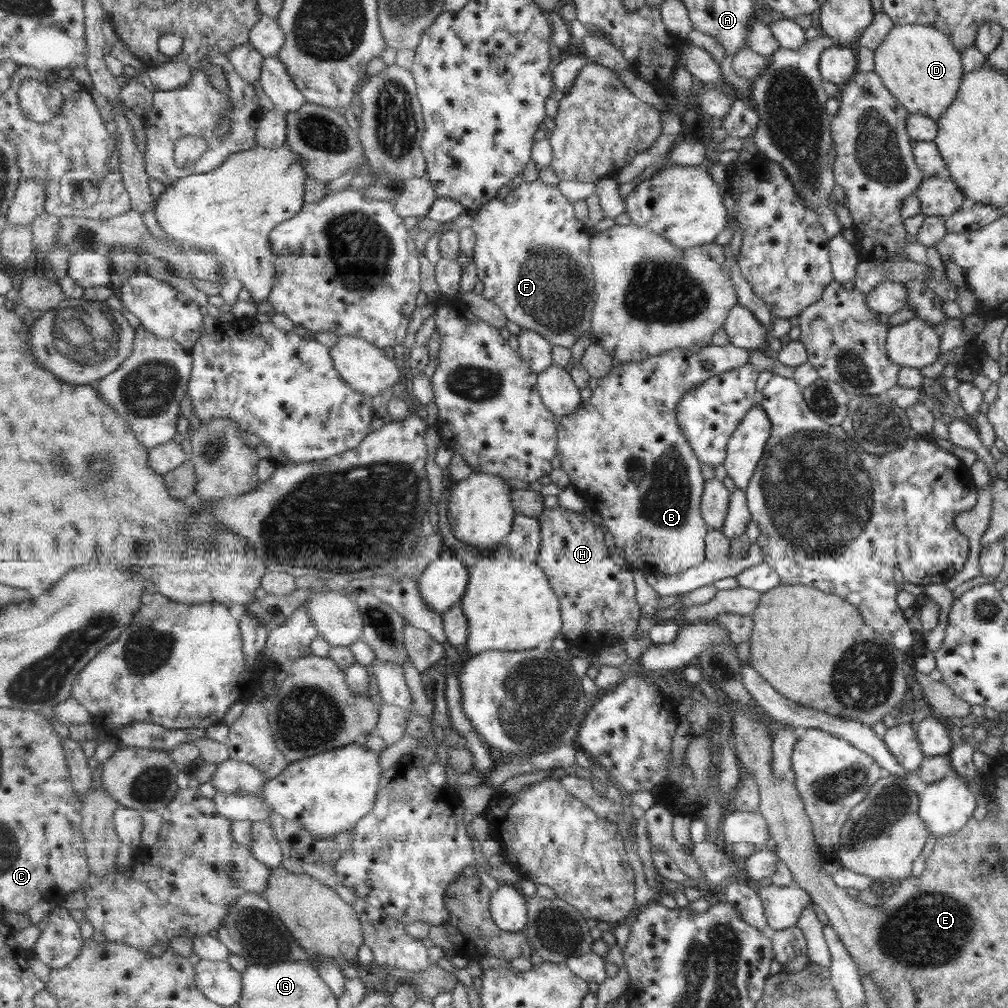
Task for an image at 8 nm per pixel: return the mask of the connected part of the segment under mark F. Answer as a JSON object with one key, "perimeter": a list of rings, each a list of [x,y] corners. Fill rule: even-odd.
{"perimeter":[[[539,179],[533,182],[523,181],[520,185],[511,188],[505,198],[496,197],[491,199],[489,203],[482,205],[476,212],[472,213],[472,216],[474,221],[471,228],[477,234],[478,242],[474,256],[470,260],[476,265],[477,280],[484,285],[482,296],[485,296],[491,303],[499,306],[510,321],[513,321],[522,329],[538,332],[541,336],[547,338],[551,344],[570,349],[575,346],[575,342],[579,338],[583,338],[588,333],[592,336],[592,315],[594,314],[596,302],[596,282],[594,279],[594,267],[590,261],[591,236],[587,232],[582,232],[588,226],[585,226],[585,223],[579,220],[575,210],[573,210],[573,203],[561,193],[559,186],[545,184],[543,180]]]}

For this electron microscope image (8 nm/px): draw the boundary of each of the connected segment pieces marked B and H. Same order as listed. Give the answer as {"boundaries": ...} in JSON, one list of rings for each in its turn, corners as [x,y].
{"boundaries":[[[[731,343],[725,346],[707,345],[698,349],[696,353],[691,353],[688,349],[673,349],[666,353],[649,357],[647,360],[634,363],[623,363],[613,367],[607,376],[598,381],[591,398],[582,405],[574,413],[562,416],[558,425],[558,453],[561,466],[570,476],[571,484],[589,502],[591,509],[595,510],[601,517],[608,532],[613,536],[615,545],[624,550],[625,559],[631,565],[636,567],[645,574],[655,573],[664,575],[676,575],[682,573],[691,566],[697,566],[703,562],[703,536],[707,532],[707,526],[701,515],[701,486],[703,484],[703,476],[699,472],[699,461],[691,450],[691,442],[687,436],[683,434],[681,422],[678,421],[678,404],[682,401],[683,395],[694,389],[695,385],[702,384],[703,381],[709,380],[719,373],[726,373],[728,370],[745,365],[748,361],[749,350],[743,347],[733,346]]],[[[564,506],[547,507],[539,519],[542,541],[536,563],[546,571],[551,586],[558,594],[563,619],[561,636],[571,644],[571,650],[597,655],[609,646],[623,645],[629,641],[639,626],[639,618],[642,617],[641,605],[637,604],[637,588],[631,567],[613,562],[601,525],[591,522],[584,514],[567,510]]]]}

